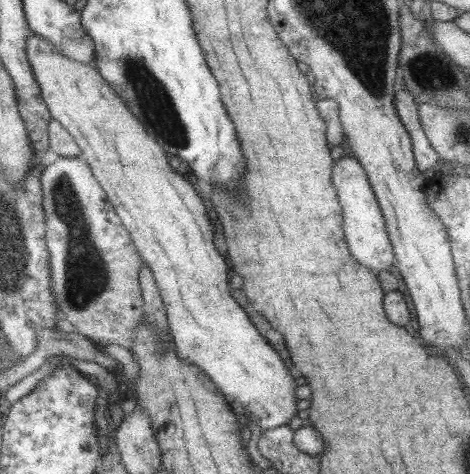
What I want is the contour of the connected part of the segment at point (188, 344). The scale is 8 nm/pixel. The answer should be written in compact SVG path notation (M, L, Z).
M35 33L27 37L25 56L48 107L50 119L58 121L79 146L81 157L88 163L93 177L106 193L106 198L127 230L137 253L149 266L166 309L166 320L176 356L206 373L223 395L240 403L244 411L251 414L251 419L261 430L287 425L297 413L295 378L288 374L288 368L277 352L261 337L244 309L230 294L228 282L232 275L231 267L213 246L213 231L207 209L197 191L184 175L169 165L166 151L145 132L141 122L137 121L107 81L101 78L96 68L63 57L53 44L47 43Z

